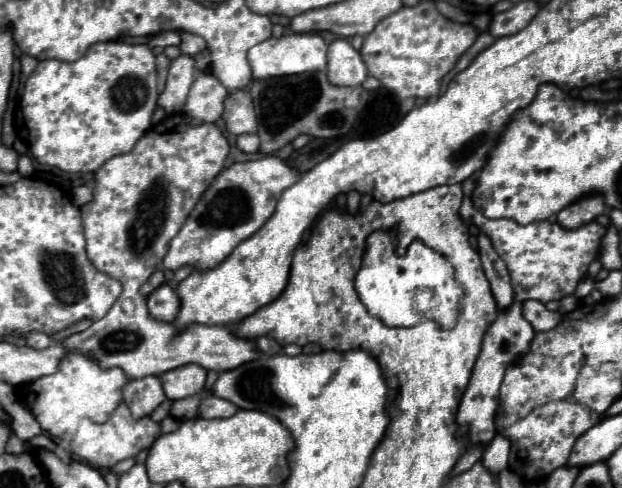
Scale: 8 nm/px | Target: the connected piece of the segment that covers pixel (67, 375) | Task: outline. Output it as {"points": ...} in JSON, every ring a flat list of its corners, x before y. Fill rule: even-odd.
{"points":[[70,350,60,360,60,370,56,374,38,378,28,386,18,386,16,396,46,434,70,442,76,434,76,428,80,428,80,420,104,424,110,418,116,406,124,400,122,390,128,380,130,378,120,368,100,368,92,354,80,354,76,350]]}

